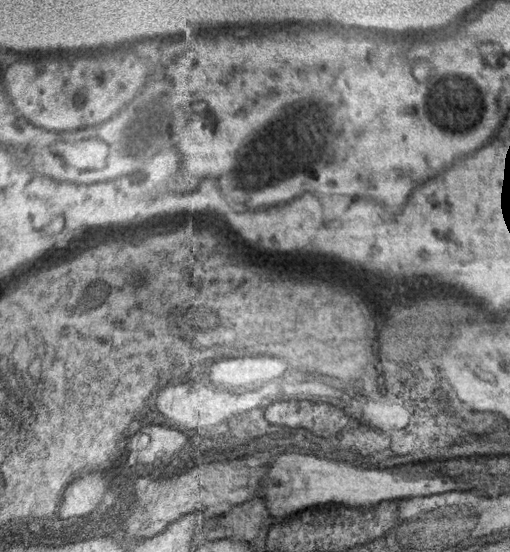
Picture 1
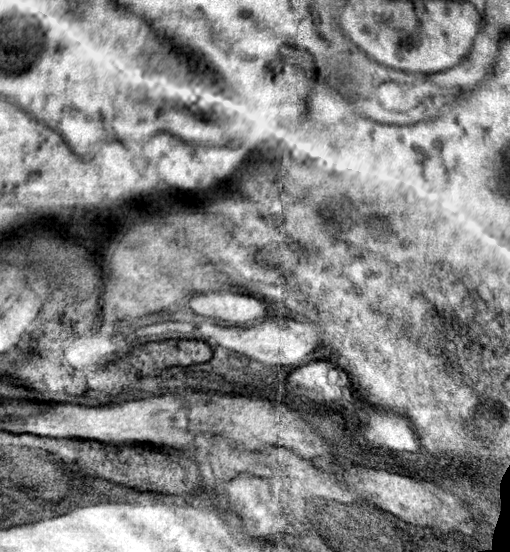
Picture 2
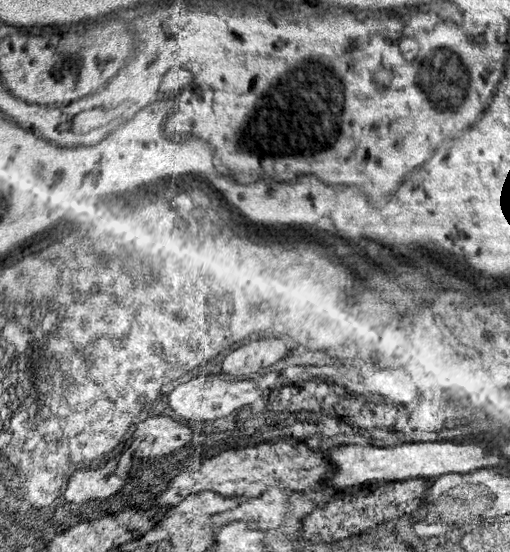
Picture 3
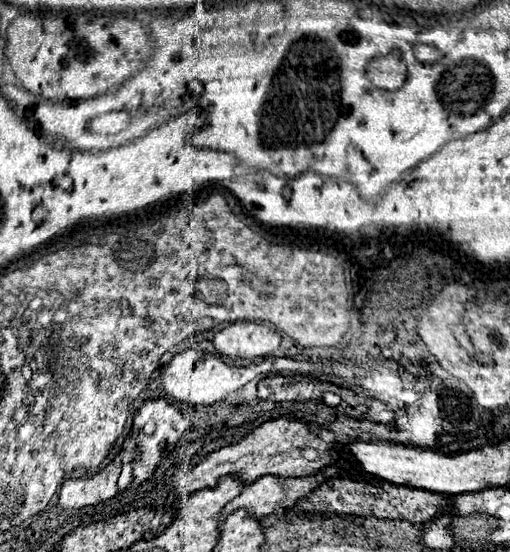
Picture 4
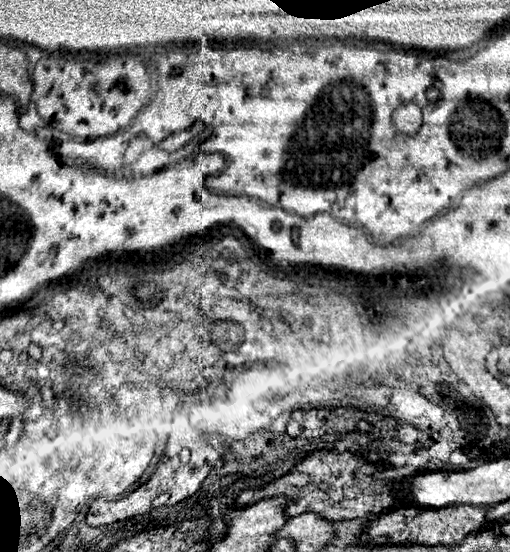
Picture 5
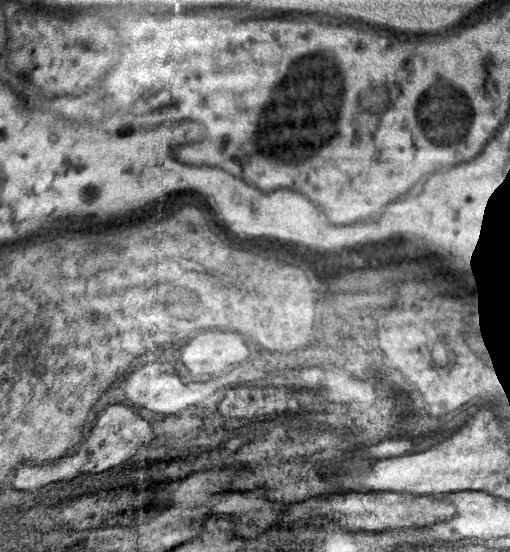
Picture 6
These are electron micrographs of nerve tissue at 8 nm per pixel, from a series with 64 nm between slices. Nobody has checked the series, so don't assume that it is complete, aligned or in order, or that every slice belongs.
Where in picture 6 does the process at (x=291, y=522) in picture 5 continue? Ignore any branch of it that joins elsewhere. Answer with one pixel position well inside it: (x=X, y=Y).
(x=253, y=514)

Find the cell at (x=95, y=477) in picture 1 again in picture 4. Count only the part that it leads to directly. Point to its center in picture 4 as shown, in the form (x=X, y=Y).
(x=74, y=494)

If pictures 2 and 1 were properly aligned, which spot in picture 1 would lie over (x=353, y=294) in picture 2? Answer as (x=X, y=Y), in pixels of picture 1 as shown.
(x=122, y=359)

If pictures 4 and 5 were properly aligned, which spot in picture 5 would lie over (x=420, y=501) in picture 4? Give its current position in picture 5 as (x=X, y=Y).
(x=439, y=521)

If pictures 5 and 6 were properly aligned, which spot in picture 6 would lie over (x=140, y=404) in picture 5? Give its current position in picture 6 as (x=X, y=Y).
(x=88, y=363)

